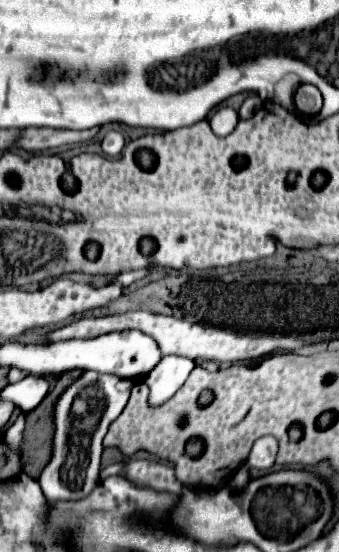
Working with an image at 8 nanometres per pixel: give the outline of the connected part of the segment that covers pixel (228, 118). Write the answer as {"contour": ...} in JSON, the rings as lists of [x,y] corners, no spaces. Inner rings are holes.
{"contour":[[[220,108],[220,110],[216,110],[212,114],[210,126],[212,126],[212,132],[216,136],[228,136],[236,128],[238,120],[240,120],[240,116],[238,116],[236,110],[232,110],[232,108]]]}

